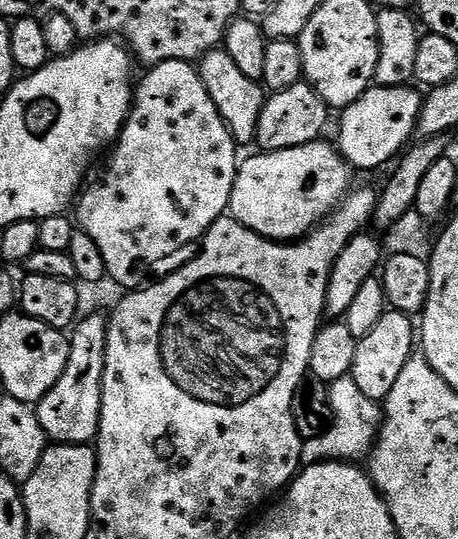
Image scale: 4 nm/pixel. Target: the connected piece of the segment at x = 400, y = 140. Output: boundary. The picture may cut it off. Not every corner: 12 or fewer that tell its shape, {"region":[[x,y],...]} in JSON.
{"region":[[374,84],[341,111],[336,149],[355,171],[397,159],[423,95]]}

